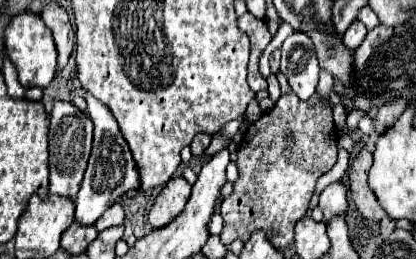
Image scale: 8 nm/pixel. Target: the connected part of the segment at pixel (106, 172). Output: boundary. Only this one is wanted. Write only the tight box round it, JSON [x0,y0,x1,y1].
[74,93,140,225]

